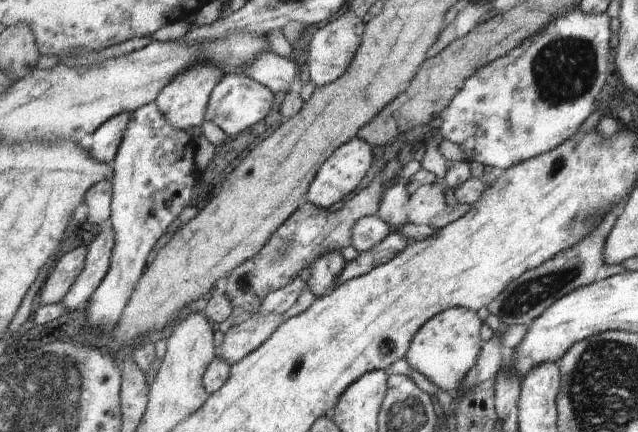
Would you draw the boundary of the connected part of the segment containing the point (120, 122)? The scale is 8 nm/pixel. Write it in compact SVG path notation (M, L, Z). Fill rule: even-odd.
M122 113L109 118L91 134L92 140L88 150L95 161L112 164L122 142L129 114Z

